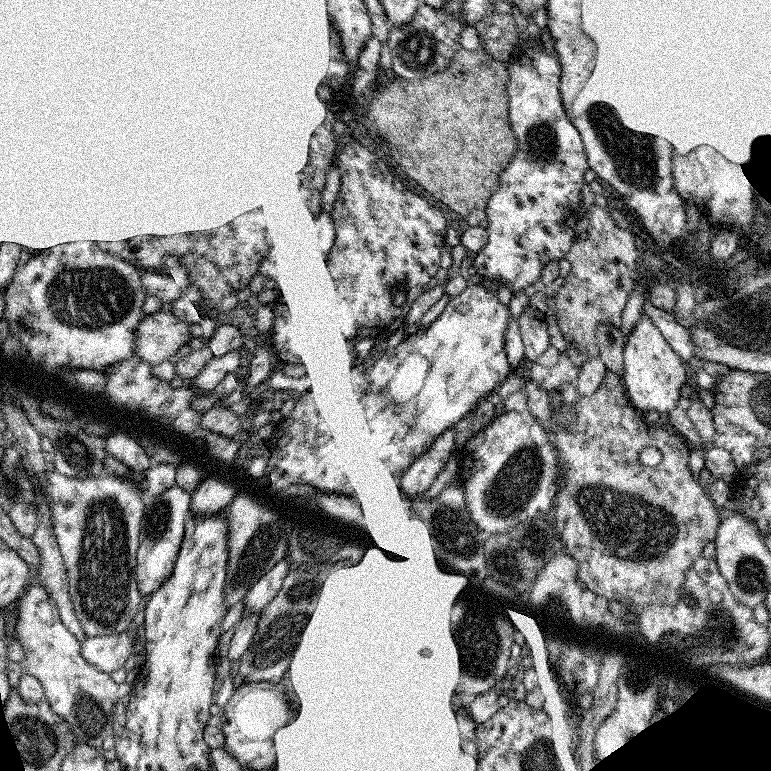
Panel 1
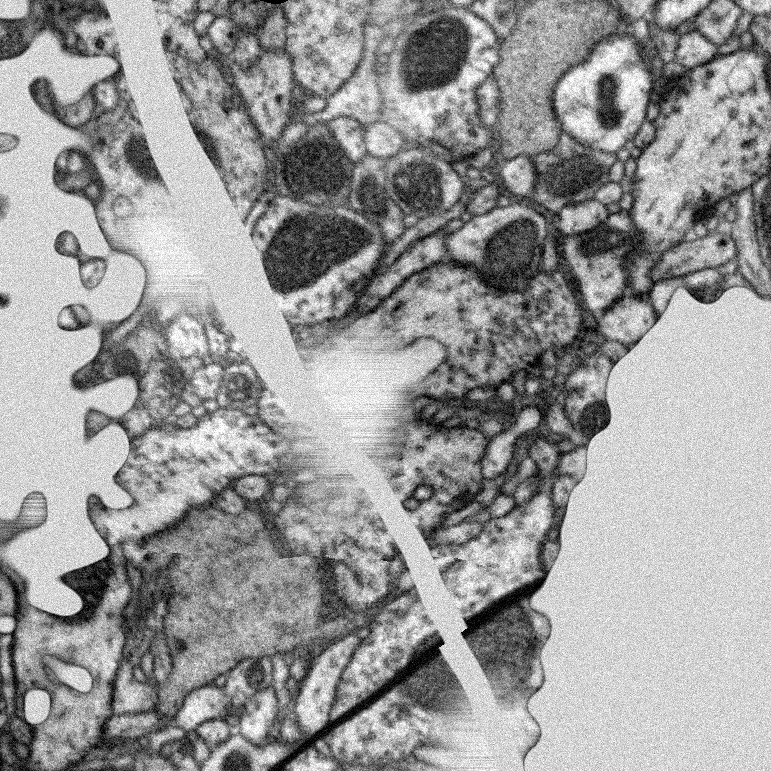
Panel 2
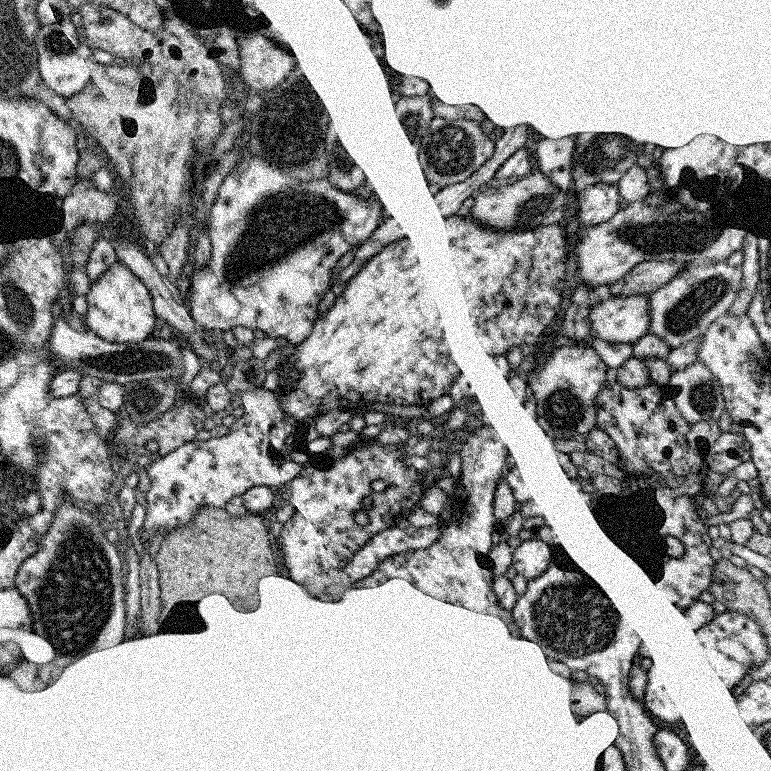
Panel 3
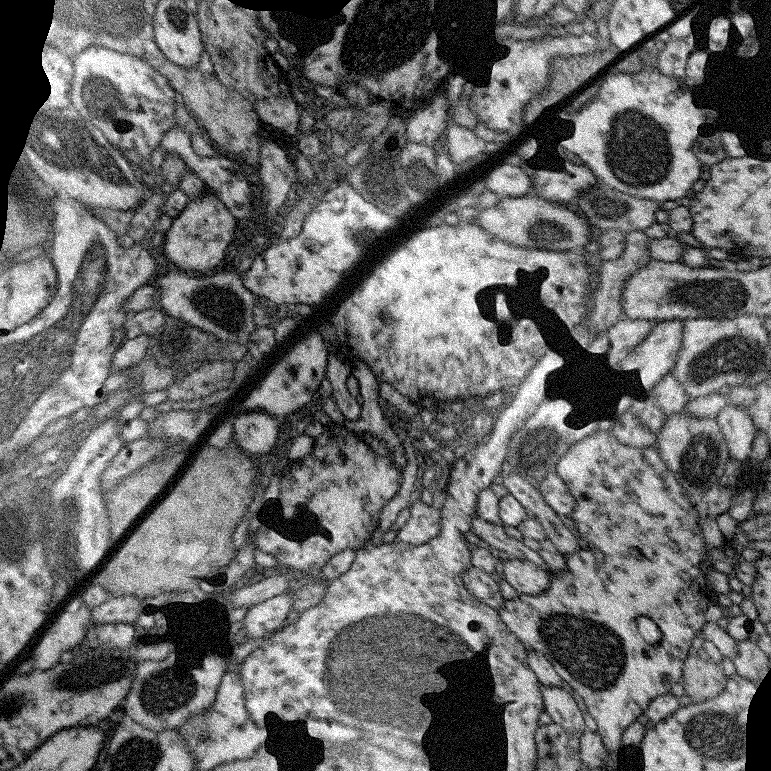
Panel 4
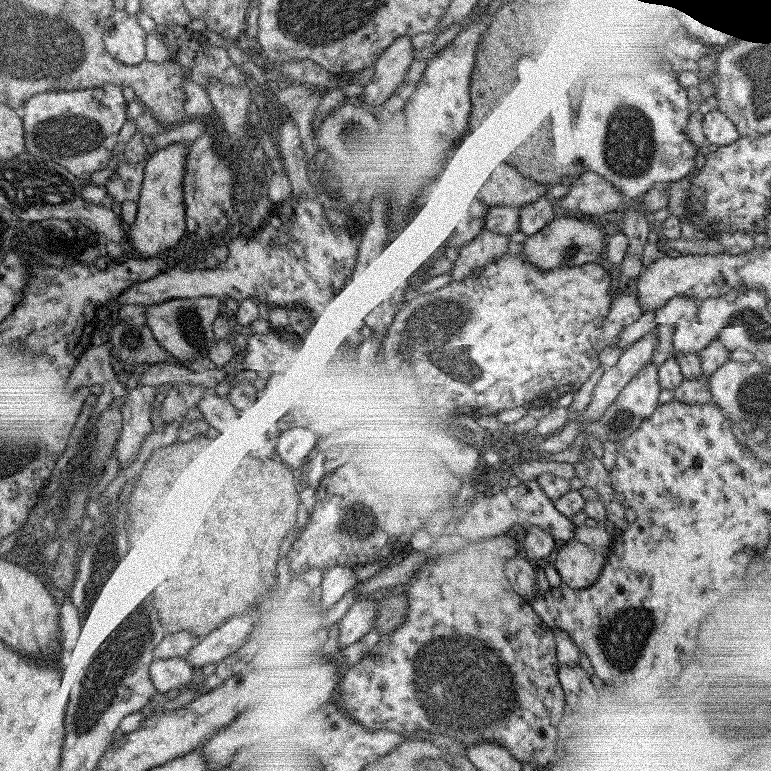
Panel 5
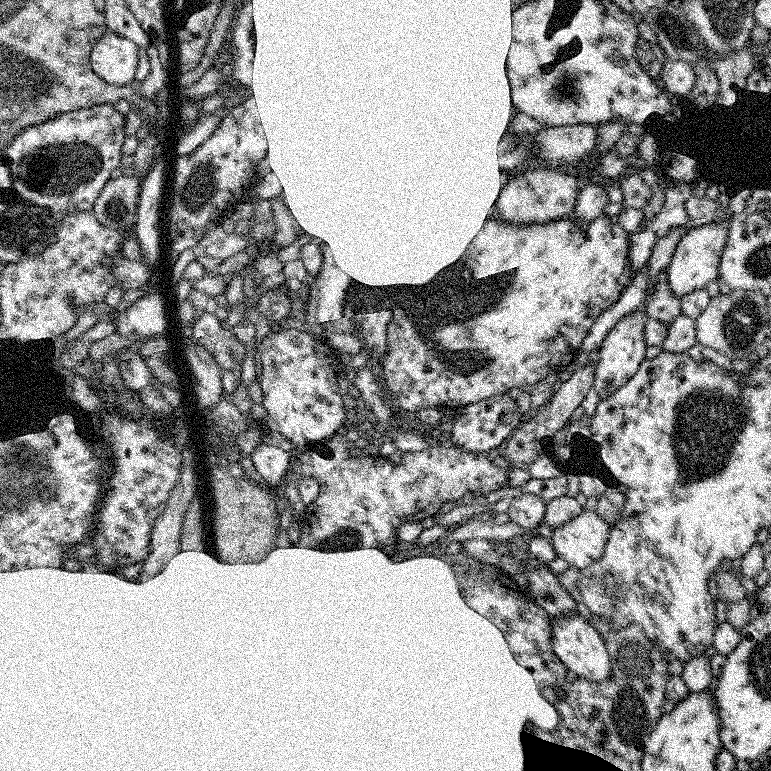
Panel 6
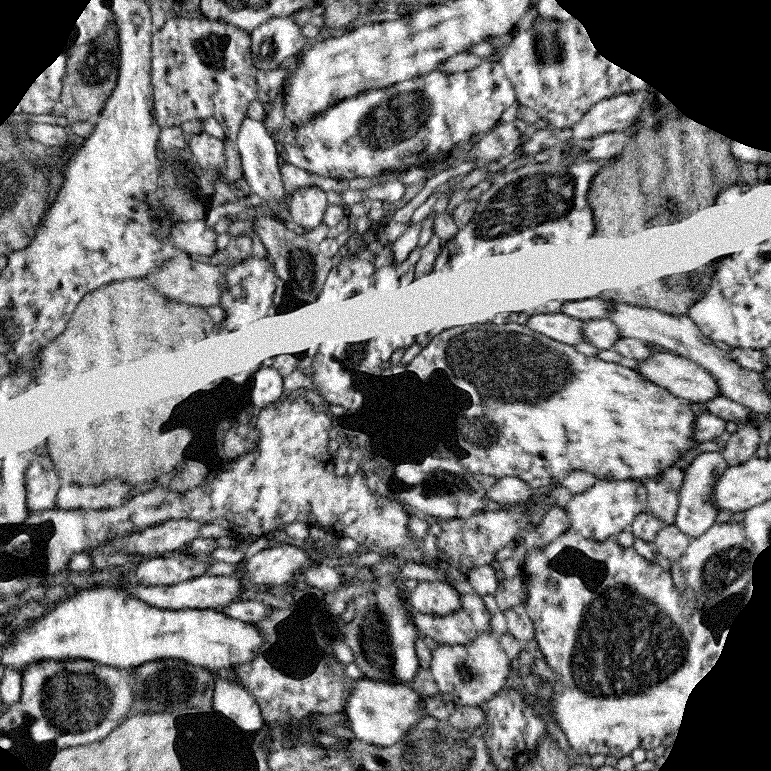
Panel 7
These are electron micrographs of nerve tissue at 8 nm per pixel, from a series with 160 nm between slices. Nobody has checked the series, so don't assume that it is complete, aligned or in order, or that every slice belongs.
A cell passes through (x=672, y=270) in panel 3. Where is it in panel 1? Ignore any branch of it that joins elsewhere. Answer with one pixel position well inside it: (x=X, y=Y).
(x=110, y=653)

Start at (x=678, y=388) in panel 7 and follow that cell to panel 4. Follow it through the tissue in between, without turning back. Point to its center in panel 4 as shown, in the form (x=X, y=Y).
(x=536, y=222)

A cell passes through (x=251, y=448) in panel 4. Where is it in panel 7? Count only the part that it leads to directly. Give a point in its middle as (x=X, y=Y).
(x=266, y=385)

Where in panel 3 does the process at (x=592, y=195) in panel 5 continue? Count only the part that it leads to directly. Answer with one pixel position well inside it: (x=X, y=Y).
(x=555, y=151)

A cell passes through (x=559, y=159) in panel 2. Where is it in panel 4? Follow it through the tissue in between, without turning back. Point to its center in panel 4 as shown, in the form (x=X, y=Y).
(x=606, y=208)

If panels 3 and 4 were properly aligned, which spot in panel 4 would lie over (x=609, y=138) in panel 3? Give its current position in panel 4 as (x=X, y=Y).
(x=598, y=194)

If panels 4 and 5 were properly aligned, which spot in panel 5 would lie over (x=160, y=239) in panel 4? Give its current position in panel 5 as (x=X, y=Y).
(x=110, y=242)

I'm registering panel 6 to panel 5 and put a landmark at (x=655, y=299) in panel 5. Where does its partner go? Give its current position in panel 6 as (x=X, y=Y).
(x=657, y=255)

